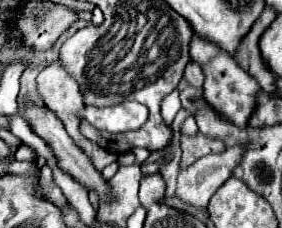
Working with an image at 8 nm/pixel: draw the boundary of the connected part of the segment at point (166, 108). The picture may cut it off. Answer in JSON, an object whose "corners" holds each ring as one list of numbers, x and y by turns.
{"corners":[[175,89,169,95,167,95,161,104,161,114,165,123,172,129,172,121,175,115,181,108,181,102,179,99,179,89]]}

